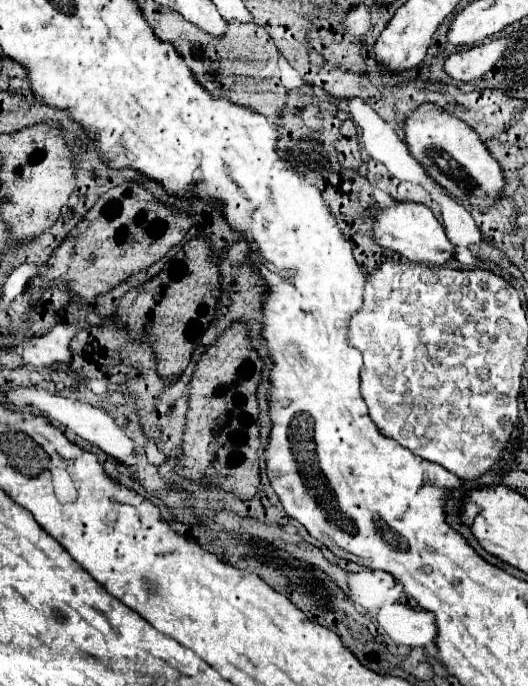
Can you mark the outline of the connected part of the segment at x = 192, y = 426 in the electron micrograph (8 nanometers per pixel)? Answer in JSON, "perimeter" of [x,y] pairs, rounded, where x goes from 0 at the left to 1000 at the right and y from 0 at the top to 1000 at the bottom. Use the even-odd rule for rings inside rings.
{"perimeter":[[[443,468],[383,515],[360,555],[360,593],[345,646],[341,684],[348,695],[383,701],[386,695],[420,713],[443,716],[455,727],[477,727],[492,707],[492,611],[485,567],[496,552],[500,526],[485,517],[470,491],[470,474]]]}

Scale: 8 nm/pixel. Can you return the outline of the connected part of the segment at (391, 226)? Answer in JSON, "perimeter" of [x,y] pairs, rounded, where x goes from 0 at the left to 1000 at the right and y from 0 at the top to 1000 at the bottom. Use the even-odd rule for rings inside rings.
{"perimeter":[[[758,293],[750,302],[716,308],[708,325],[708,348],[723,360],[754,366],[773,380],[826,386],[826,389],[856,380],[864,369],[864,360],[845,345],[845,337],[833,328],[833,322],[822,316],[822,310],[807,299],[780,296],[780,293]]]}

